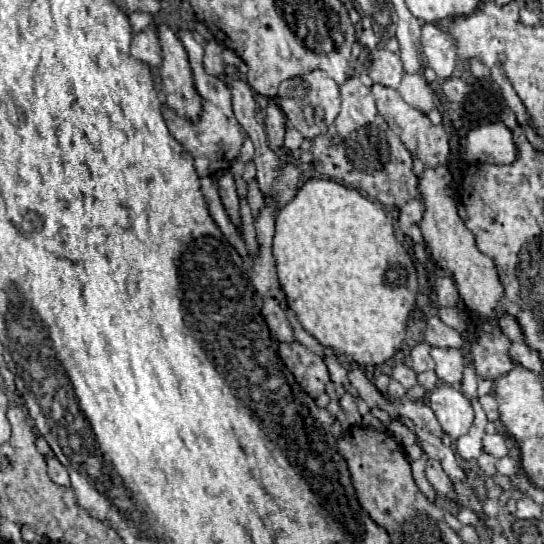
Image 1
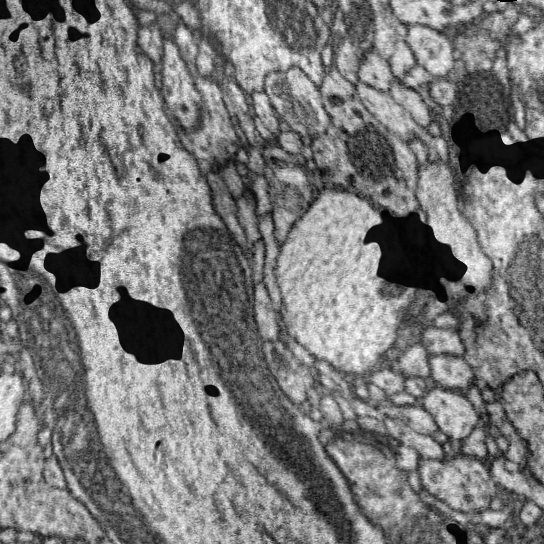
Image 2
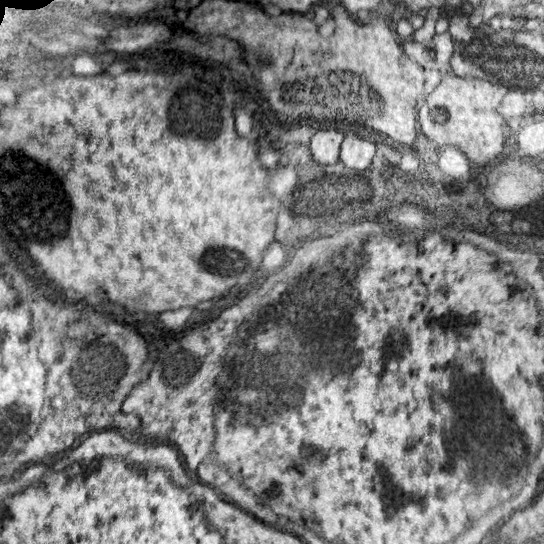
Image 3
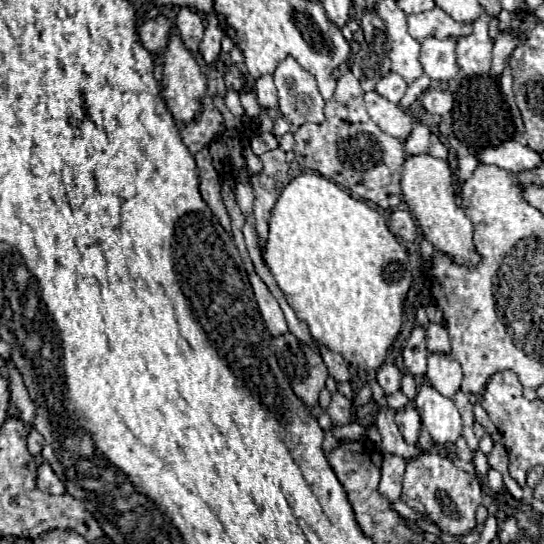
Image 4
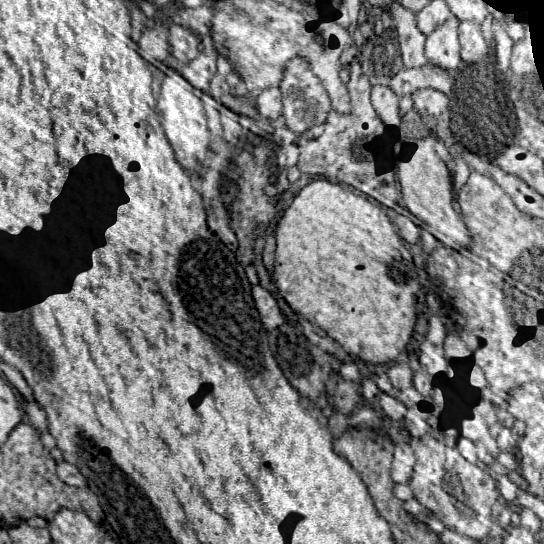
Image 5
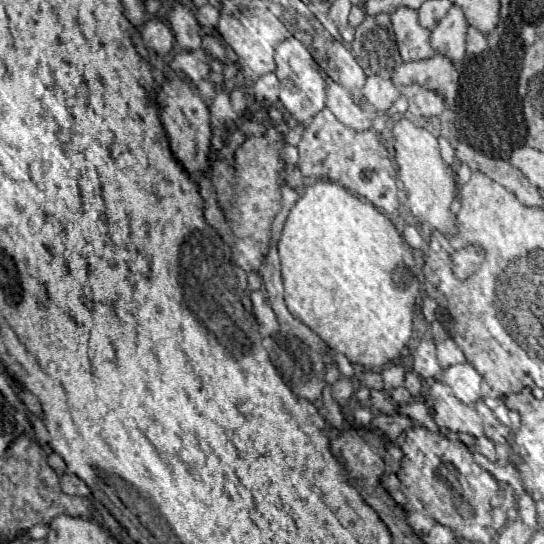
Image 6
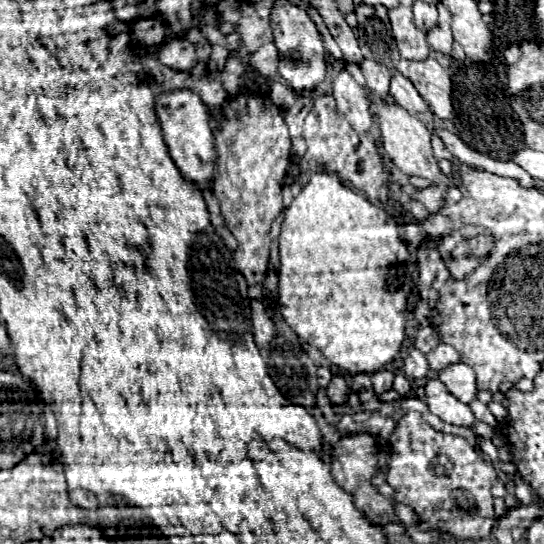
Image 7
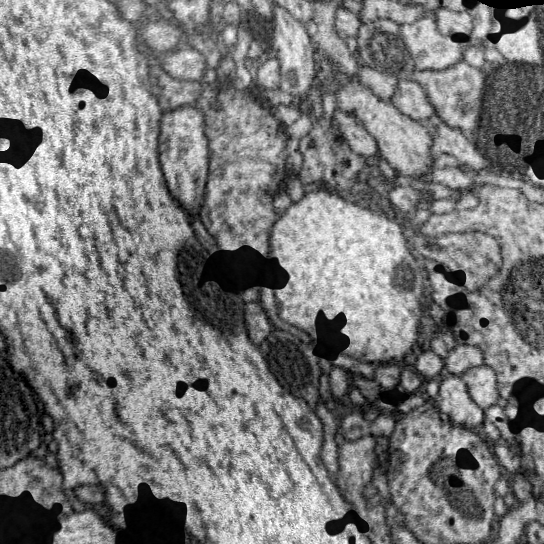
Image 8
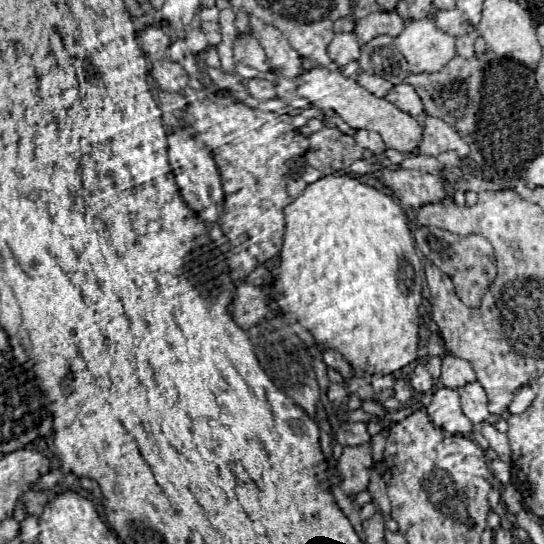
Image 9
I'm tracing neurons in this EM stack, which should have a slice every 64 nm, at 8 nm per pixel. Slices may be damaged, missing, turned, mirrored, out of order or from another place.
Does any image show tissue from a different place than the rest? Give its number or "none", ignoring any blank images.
3

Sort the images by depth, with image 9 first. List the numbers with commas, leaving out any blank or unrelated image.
9, 8, 7, 6, 5, 4, 2, 1

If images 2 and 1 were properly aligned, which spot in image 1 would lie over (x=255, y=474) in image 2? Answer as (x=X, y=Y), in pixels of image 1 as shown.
(x=264, y=465)

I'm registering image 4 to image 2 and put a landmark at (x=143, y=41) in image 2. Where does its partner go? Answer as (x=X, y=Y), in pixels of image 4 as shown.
(x=143, y=39)

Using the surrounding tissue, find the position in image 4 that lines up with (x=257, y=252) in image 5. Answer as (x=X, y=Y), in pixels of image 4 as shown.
(x=251, y=238)

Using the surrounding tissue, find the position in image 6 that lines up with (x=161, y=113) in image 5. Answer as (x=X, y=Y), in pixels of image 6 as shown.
(x=161, y=104)

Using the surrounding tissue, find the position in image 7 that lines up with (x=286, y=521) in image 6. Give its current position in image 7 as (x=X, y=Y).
(x=280, y=524)

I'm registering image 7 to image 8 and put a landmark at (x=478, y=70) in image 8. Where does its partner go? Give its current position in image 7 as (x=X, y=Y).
(x=447, y=68)

